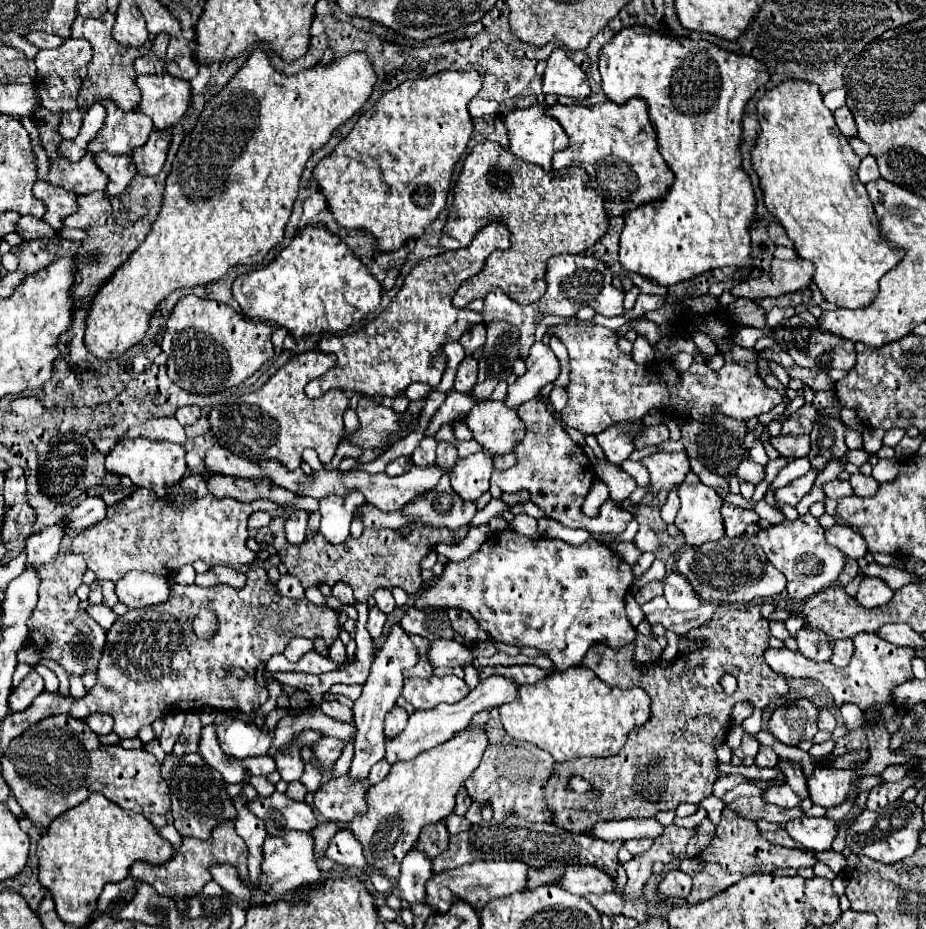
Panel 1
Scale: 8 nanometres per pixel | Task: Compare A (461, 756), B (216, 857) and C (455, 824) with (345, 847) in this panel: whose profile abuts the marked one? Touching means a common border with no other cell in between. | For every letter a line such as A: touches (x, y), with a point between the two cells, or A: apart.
A: touches (359, 842)
B: apart
C: apart

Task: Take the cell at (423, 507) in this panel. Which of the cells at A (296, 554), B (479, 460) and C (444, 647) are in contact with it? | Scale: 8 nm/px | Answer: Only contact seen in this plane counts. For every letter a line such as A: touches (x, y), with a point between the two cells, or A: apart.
A: touches (434, 526)
B: touches (457, 493)
C: apart

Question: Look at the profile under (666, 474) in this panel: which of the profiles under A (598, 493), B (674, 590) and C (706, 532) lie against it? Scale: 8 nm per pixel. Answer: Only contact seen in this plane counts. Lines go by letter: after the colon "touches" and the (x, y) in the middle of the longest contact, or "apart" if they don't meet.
A: apart
B: apart
C: touches (683, 479)

